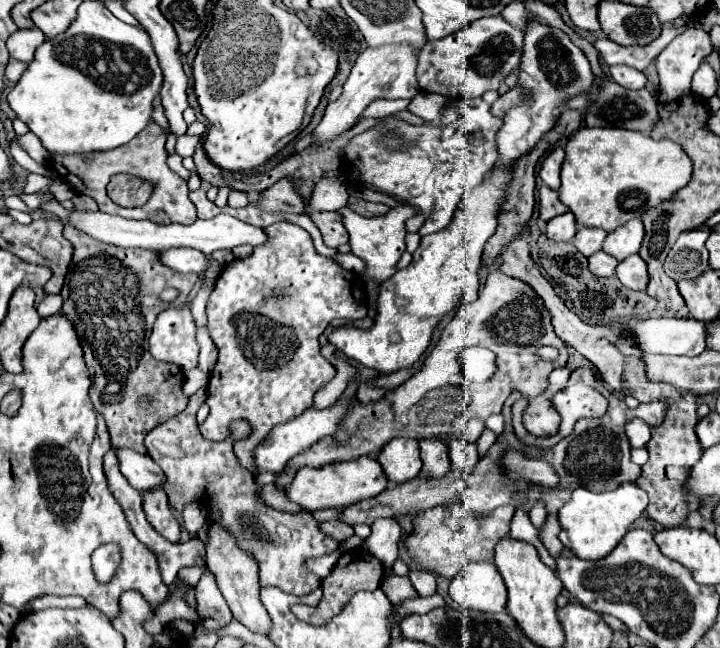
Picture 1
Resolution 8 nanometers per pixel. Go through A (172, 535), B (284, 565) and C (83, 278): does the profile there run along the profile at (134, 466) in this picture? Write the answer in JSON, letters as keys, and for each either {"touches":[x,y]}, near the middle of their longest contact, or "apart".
{"A":{"touches":[151,488]},"B":{"touches":[159,467]},"C":{"touches":[130,448]}}

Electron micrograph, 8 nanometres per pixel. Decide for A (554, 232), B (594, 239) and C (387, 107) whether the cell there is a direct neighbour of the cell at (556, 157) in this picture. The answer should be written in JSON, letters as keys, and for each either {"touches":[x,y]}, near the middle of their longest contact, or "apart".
{"A":"apart","B":"apart","C":"apart"}

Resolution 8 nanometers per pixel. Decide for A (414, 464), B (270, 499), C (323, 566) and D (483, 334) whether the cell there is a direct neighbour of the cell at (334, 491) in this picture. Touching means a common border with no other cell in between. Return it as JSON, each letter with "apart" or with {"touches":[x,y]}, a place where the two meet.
{"A":{"touches":[383,471]},"B":{"touches":[291,500]},"C":"apart","D":{"touches":[327,463]}}

